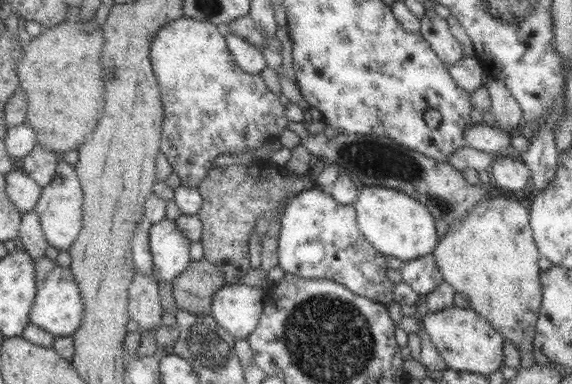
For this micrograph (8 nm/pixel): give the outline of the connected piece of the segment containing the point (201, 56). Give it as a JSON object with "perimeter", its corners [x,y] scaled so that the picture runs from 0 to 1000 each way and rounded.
{"perimeter":[[[318,44],[281,73],[266,115],[266,164],[281,208],[281,240],[288,240],[283,401],[297,422],[301,448],[329,487],[346,487],[358,474],[386,401],[421,401],[463,383],[505,328],[490,247],[469,229],[460,198],[432,190],[414,167],[392,81],[386,68]]]}

